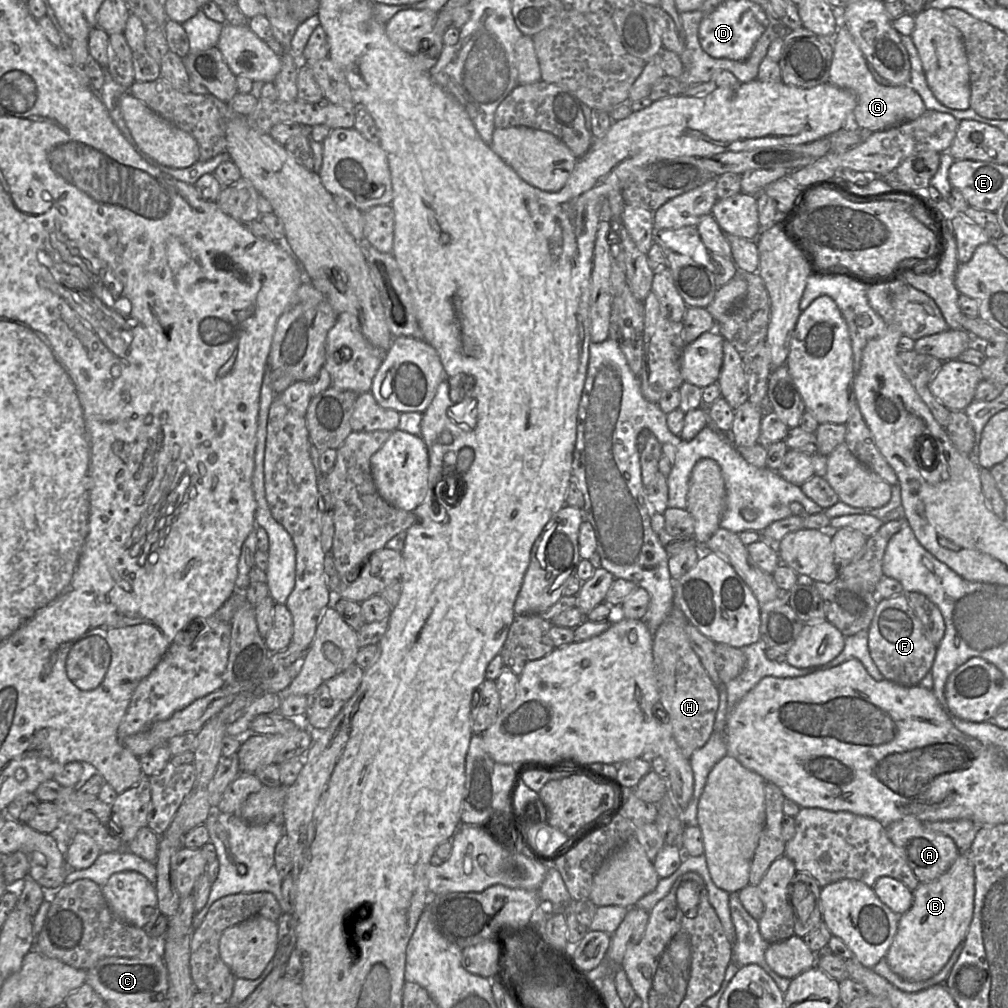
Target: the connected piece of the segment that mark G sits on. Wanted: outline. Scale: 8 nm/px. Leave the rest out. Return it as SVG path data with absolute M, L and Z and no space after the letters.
M840 25L834 35L832 48L829 82L855 95L857 105L851 121L854 125L870 133L881 131L902 122L914 120L927 110L920 95L909 85L883 86L875 81L868 69L868 62L844 25Z

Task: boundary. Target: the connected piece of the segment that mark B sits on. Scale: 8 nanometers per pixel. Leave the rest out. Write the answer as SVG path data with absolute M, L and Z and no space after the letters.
M961 852L952 866L940 877L921 882L913 893L910 909L899 916L897 932L885 956L890 969L903 979L925 981L936 975L947 963L956 947L963 943L973 918L975 876L968 852Z

